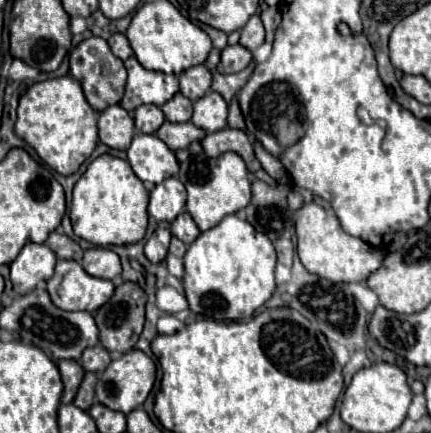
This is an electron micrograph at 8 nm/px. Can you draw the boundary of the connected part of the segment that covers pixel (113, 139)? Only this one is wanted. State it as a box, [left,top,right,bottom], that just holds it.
[98,105,136,151]

